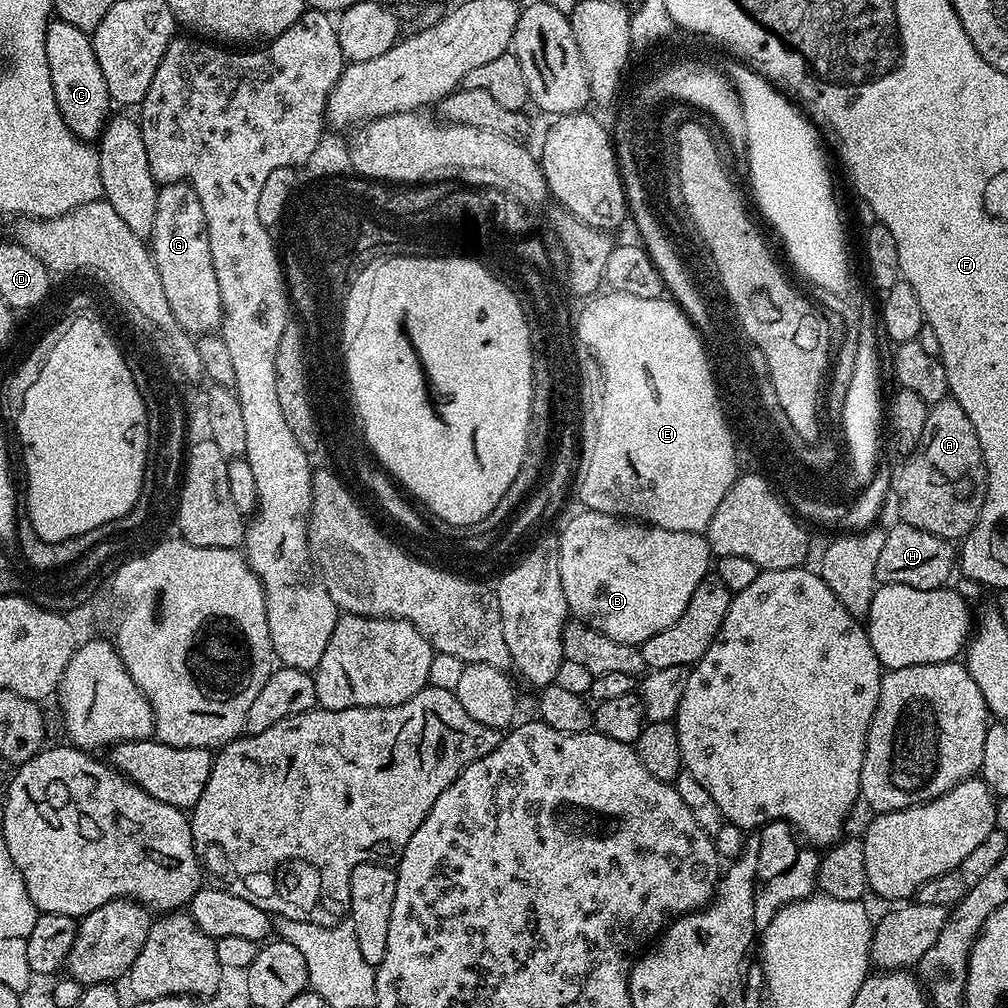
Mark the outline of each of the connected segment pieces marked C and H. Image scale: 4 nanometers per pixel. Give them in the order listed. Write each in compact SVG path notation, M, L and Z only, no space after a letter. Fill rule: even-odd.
M53 19L46 30L46 62L50 66L54 98L68 129L85 142L99 141L110 119L108 108L113 107L113 102L106 78L102 78L102 66L98 66L98 58L94 54L91 35L78 30L78 26L70 26L70 22Z
M896 522L893 528L886 531L886 542L882 546L882 554L876 563L876 579L880 584L905 584L922 590L931 588L944 588L947 580L951 578L952 571L958 568L958 552L953 541L943 540L941 536L930 534L926 530L918 530L914 526L903 522Z

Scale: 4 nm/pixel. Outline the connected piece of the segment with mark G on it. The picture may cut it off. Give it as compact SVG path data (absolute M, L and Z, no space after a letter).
M165 184L160 188L150 251L158 278L162 278L162 290L166 290L170 310L176 308L176 272L180 272L182 304L190 304L190 312L206 312L206 326L210 326L210 334L215 333L224 318L222 294L218 288L218 274L214 272L214 258L210 258L206 214L202 214L202 202L198 202L198 194L191 184Z

